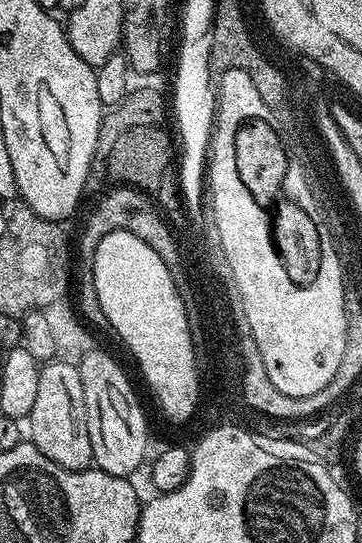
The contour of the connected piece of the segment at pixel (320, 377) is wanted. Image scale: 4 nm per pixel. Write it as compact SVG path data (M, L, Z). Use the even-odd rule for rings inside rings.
M231 68L218 75L218 90L216 91L216 117L212 128L210 144L210 158L206 163L208 171L208 187L212 190L212 215L216 218L214 228L223 235L224 245L227 247L228 258L232 260L232 271L241 293L242 306L246 311L246 318L250 321L251 332L257 342L261 354L262 365L266 369L266 377L270 377L270 385L278 389L278 393L286 393L286 397L310 397L310 393L318 393L318 389L326 386L326 381L334 377L338 364L342 362L342 349L346 349L346 309L343 303L343 271L336 271L336 259L332 259L332 247L328 247L328 235L324 235L324 227L320 227L320 219L308 219L303 211L287 203L284 190L290 185L290 173L287 170L288 159L284 159L280 133L271 123L270 111L262 101L261 94L254 86L248 73L241 68ZM272 271L280 271L280 283L284 281L284 297L272 297L272 287L266 287L266 275Z

